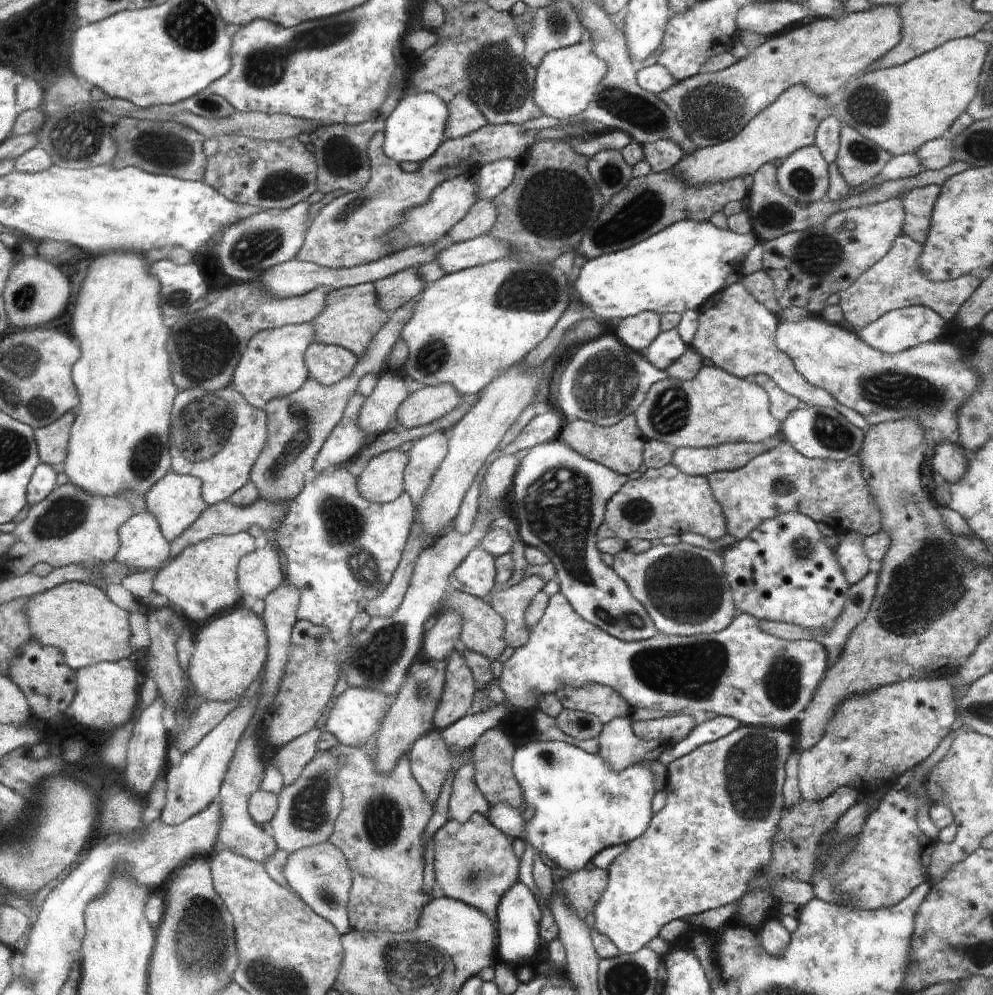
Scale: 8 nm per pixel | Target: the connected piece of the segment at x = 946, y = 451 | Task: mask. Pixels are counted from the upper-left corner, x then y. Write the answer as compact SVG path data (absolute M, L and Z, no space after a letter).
M950 442L938 444L934 448L934 456L932 457L932 468L936 477L946 483L958 482L969 469L965 452L959 444L954 445Z

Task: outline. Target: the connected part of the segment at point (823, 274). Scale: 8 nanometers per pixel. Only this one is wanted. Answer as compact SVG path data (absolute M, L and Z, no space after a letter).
M901 197L878 204L840 210L824 224L766 241L762 269L774 282L780 308L802 308L812 302L812 314L826 306L828 296L849 288L868 268L879 263L902 236L907 212Z

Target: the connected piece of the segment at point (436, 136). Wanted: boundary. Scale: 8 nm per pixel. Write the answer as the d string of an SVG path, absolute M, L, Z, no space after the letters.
M412 87L404 93L397 106L385 120L383 151L398 164L400 162L425 162L431 159L448 137L449 111L447 103L436 94L415 91Z

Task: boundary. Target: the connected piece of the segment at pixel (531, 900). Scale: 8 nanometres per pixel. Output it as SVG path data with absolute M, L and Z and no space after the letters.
M516 882L508 892L504 892L503 899L500 900L499 911L496 914L499 921L498 962L506 962L515 969L522 967L520 963L526 962L526 960L535 962L536 954L538 954L542 942L539 934L541 917L541 910L534 895L522 882Z

